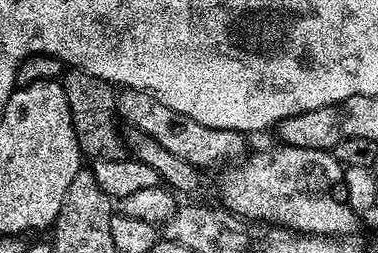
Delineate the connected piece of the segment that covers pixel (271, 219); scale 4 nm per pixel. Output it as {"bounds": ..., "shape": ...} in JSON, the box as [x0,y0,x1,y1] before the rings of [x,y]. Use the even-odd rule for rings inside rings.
{"bounds":[219,144,360,235],"shape":[[[283,144],[267,153],[248,153],[238,164],[224,169],[222,174],[219,194],[223,197],[222,205],[232,214],[247,220],[256,218],[256,223],[283,227],[301,234],[354,235],[358,231],[360,217],[348,202],[345,168],[332,151]]]}

